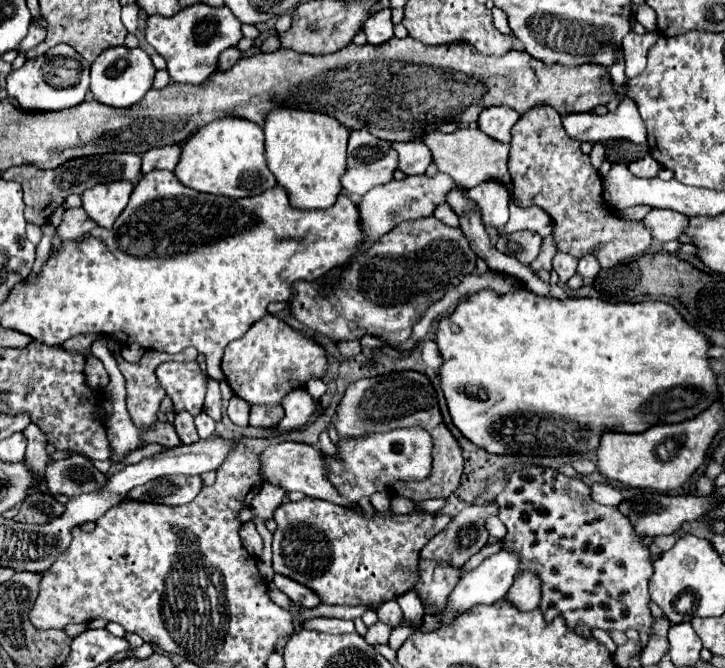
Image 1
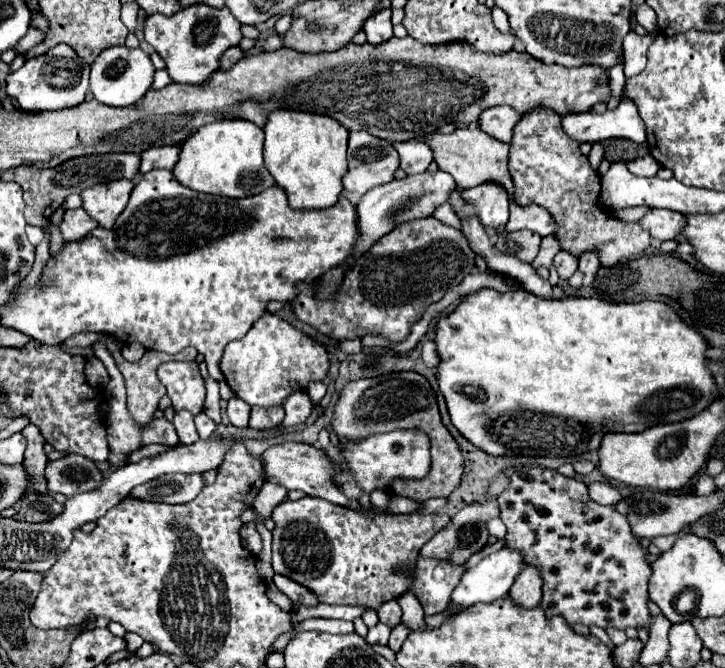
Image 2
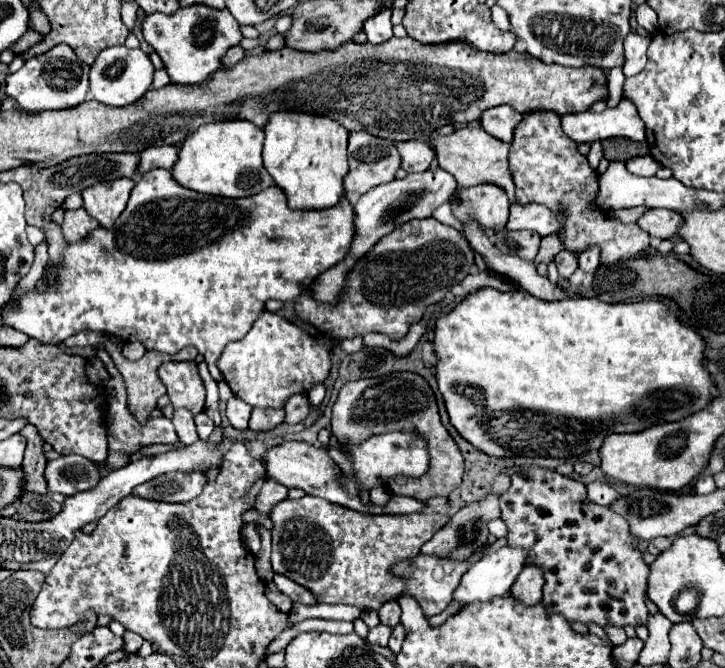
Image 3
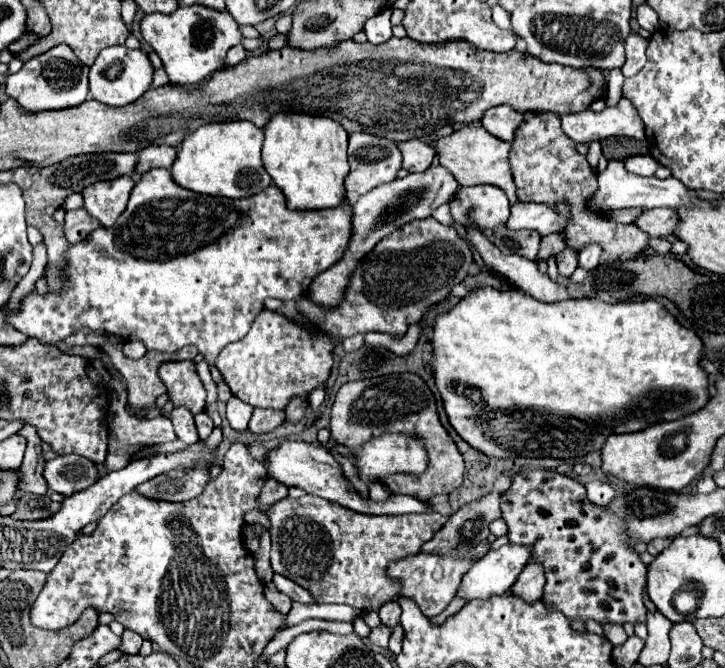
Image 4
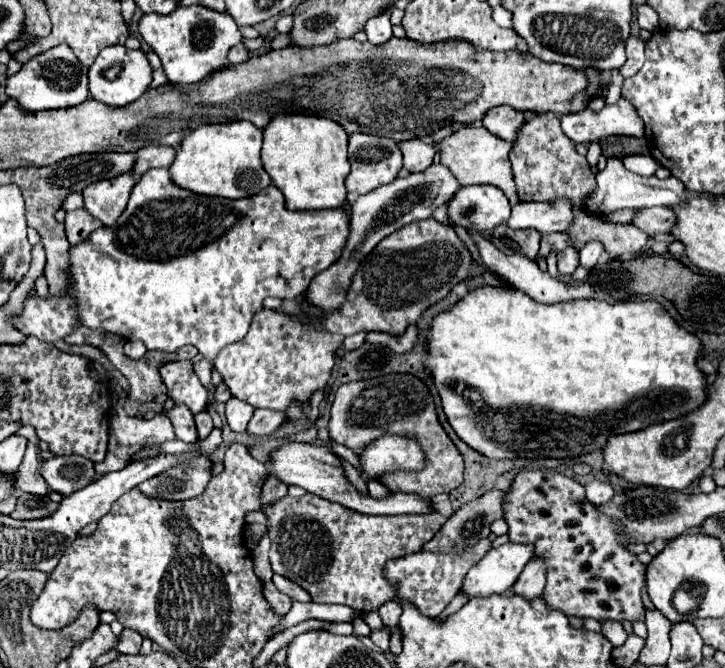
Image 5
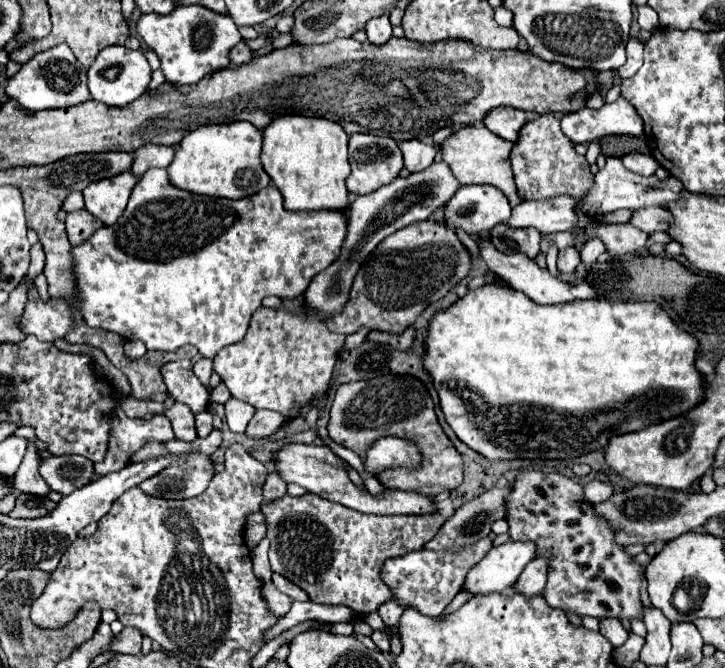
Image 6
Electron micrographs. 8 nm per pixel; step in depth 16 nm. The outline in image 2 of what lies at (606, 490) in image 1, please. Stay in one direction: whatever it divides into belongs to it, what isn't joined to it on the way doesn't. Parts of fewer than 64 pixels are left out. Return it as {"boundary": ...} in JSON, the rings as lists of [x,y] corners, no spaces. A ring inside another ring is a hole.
{"boundary":[[[602,482],[590,484],[590,496],[592,500],[600,504],[618,504],[618,500],[622,498],[622,494],[616,488],[612,488],[610,484],[602,484]]]}

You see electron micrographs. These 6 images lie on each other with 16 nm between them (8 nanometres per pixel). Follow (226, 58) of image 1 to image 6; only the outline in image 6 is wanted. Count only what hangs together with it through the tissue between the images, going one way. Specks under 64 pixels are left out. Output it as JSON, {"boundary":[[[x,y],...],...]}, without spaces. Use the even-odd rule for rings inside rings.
{"boundary":[[[244,42],[236,44],[236,46],[230,50],[230,64],[244,64],[244,62],[248,62],[250,58],[252,58],[252,52],[250,52],[250,48],[248,48]]]}

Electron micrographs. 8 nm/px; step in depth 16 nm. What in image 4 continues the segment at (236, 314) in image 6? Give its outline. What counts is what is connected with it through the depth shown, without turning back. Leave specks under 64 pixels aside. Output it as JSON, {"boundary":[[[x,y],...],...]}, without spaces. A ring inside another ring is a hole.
{"boundary":[[[158,168],[158,170],[148,170],[134,186],[130,200],[144,200],[144,202],[136,202],[136,204],[144,204],[142,206],[128,206],[126,210],[132,210],[132,236],[124,234],[124,228],[104,228],[100,227],[94,230],[86,240],[78,242],[78,244],[70,244],[66,250],[66,264],[60,270],[62,276],[62,286],[58,292],[46,292],[46,294],[38,294],[36,290],[28,292],[22,298],[22,304],[18,310],[14,312],[6,312],[6,322],[10,326],[14,326],[16,330],[24,332],[26,336],[38,338],[44,344],[56,344],[64,338],[68,338],[72,332],[78,332],[82,328],[90,328],[90,330],[102,330],[108,334],[114,334],[118,338],[122,338],[124,342],[130,340],[140,340],[144,342],[144,346],[148,350],[162,350],[162,352],[178,352],[184,346],[196,346],[198,352],[204,356],[206,362],[210,362],[210,372],[214,382],[220,384],[222,382],[222,374],[216,368],[216,358],[220,354],[220,350],[236,340],[242,340],[242,336],[248,332],[248,328],[252,326],[254,318],[264,310],[264,300],[266,298],[278,298],[278,300],[294,300],[300,296],[300,292],[304,292],[304,288],[310,286],[310,282],[324,272],[326,268],[334,266],[336,262],[342,260],[344,252],[348,250],[350,238],[352,238],[352,206],[348,204],[348,200],[342,200],[340,206],[336,208],[328,208],[328,210],[290,210],[286,206],[286,196],[282,194],[280,188],[276,186],[268,186],[266,190],[262,190],[256,196],[250,198],[220,198],[220,196],[206,196],[206,194],[198,194],[198,192],[190,192],[182,186],[178,186],[174,182],[174,178],[170,176],[168,170]],[[148,210],[148,224],[144,222],[144,212]]]}

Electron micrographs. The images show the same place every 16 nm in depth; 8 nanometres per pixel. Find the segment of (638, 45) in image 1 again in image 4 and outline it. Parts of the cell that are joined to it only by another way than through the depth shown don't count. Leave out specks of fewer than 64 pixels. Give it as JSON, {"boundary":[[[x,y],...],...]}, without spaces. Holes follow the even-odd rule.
{"boundary":[[[630,34],[626,40],[624,40],[624,46],[626,46],[626,64],[622,66],[622,74],[628,78],[628,76],[634,76],[638,74],[644,64],[646,64],[646,48],[648,48],[648,38],[642,38],[638,34]]]}

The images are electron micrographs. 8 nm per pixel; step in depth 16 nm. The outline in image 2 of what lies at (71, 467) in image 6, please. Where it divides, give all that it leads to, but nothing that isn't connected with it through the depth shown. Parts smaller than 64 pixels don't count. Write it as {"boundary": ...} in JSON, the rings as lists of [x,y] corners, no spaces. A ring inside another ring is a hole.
{"boundary":[[[70,454],[62,460],[48,462],[46,466],[46,482],[52,494],[76,496],[80,492],[92,492],[104,482],[104,474],[94,466],[92,460]]]}

